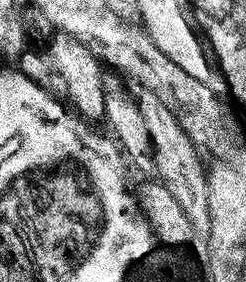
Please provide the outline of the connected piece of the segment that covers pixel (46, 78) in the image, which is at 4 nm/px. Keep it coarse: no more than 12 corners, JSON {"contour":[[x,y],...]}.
{"contour":[[60,34],[21,70],[84,120],[107,119],[104,64]]}

